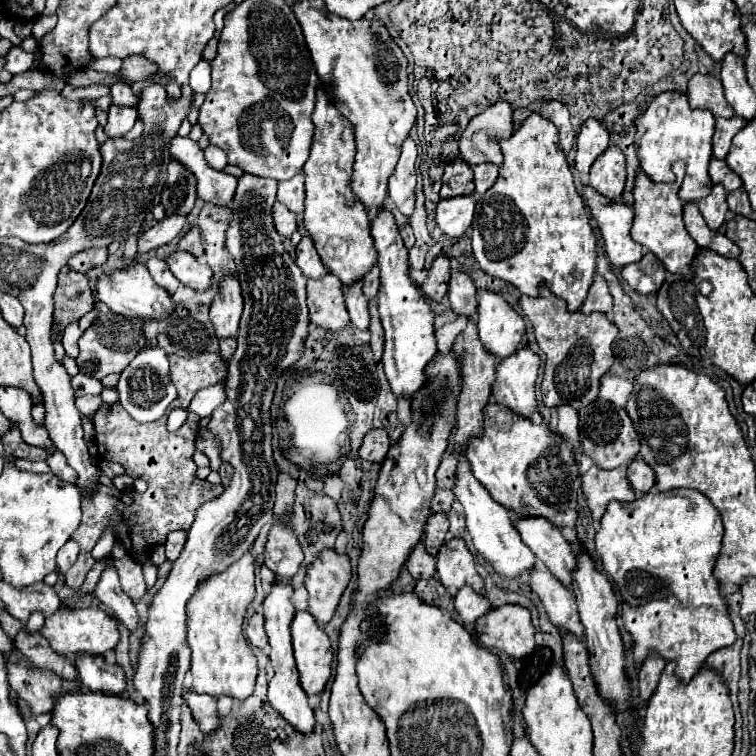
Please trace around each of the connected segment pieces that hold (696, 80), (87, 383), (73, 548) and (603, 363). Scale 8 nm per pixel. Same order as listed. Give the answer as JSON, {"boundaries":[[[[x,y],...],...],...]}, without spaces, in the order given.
{"boundaries":[[[[695,74],[689,80],[689,104],[691,108],[703,108],[709,110],[715,118],[733,118],[733,108],[727,104],[725,96],[723,96],[723,84],[719,78],[715,76],[703,76],[703,74]]],[[[77,374],[77,376],[71,380],[71,384],[73,384],[77,396],[83,396],[83,394],[95,394],[95,396],[99,396],[99,394],[101,394],[101,388],[103,388],[99,380],[89,378],[87,374]]],[[[69,540],[65,546],[61,546],[61,550],[57,552],[57,566],[61,574],[65,574],[73,566],[77,556],[79,556],[79,544],[75,540]]],[[[541,286],[539,298],[521,296],[519,304],[523,314],[531,320],[535,338],[547,360],[541,382],[543,404],[547,408],[569,404],[575,410],[581,410],[585,404],[593,404],[599,394],[599,380],[605,372],[609,372],[615,360],[611,344],[617,336],[617,326],[611,324],[601,312],[593,312],[591,316],[569,312],[565,300],[553,296],[545,286]]]]}

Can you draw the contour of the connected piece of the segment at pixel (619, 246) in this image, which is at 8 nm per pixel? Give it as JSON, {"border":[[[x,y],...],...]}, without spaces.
{"border":[[[591,186],[583,188],[585,204],[591,218],[599,224],[601,236],[605,238],[605,252],[615,268],[623,268],[643,258],[643,246],[633,242],[629,232],[633,226],[633,208],[621,202],[611,202],[599,196]]]}

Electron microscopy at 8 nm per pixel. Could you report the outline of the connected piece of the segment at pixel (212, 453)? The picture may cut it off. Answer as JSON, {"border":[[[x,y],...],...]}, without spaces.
{"border":[[[207,426],[199,430],[199,436],[197,436],[197,448],[203,450],[203,452],[209,456],[209,460],[211,460],[209,468],[211,468],[211,470],[219,470],[219,466],[221,466],[221,458],[219,458],[221,448],[219,448],[219,444],[215,442],[213,434],[207,430]]]}

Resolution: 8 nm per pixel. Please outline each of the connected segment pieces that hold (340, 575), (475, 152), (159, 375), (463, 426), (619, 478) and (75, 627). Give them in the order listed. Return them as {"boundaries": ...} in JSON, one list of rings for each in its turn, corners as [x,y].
{"boundaries":[[[[321,550],[317,560],[307,568],[305,586],[309,592],[309,612],[319,624],[327,624],[351,580],[351,562],[347,554]]],[[[499,100],[469,122],[459,140],[461,156],[469,166],[481,162],[501,166],[503,156],[497,140],[509,138],[511,134],[513,134],[513,108],[507,102]]],[[[149,348],[139,352],[133,362],[123,370],[117,382],[119,404],[137,420],[137,422],[153,422],[159,420],[169,404],[175,400],[175,386],[169,378],[169,358],[161,348]]],[[[467,318],[467,328],[455,338],[453,348],[455,348],[455,352],[459,356],[459,364],[461,364],[461,394],[457,400],[457,430],[451,436],[451,442],[453,442],[453,446],[461,446],[461,450],[465,450],[469,438],[483,432],[483,408],[491,398],[491,386],[495,380],[497,358],[489,356],[489,352],[485,352],[485,346],[481,344],[481,340],[477,336],[477,324],[473,322],[473,318]]],[[[593,466],[589,472],[581,476],[581,482],[583,482],[581,488],[587,498],[587,506],[595,522],[601,520],[611,500],[617,502],[635,500],[635,492],[631,490],[631,484],[627,480],[627,466],[621,466],[617,470],[601,470]]],[[[61,606],[53,616],[45,618],[45,624],[41,628],[41,634],[47,638],[49,646],[63,654],[71,656],[77,652],[91,652],[91,654],[103,654],[105,650],[115,648],[119,640],[119,630],[117,630],[117,620],[103,612],[101,608],[67,608]]]]}

